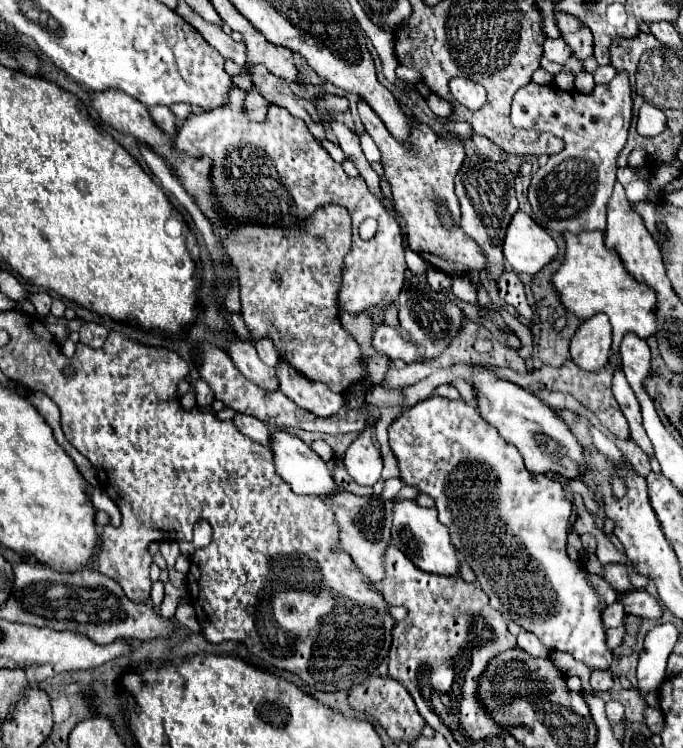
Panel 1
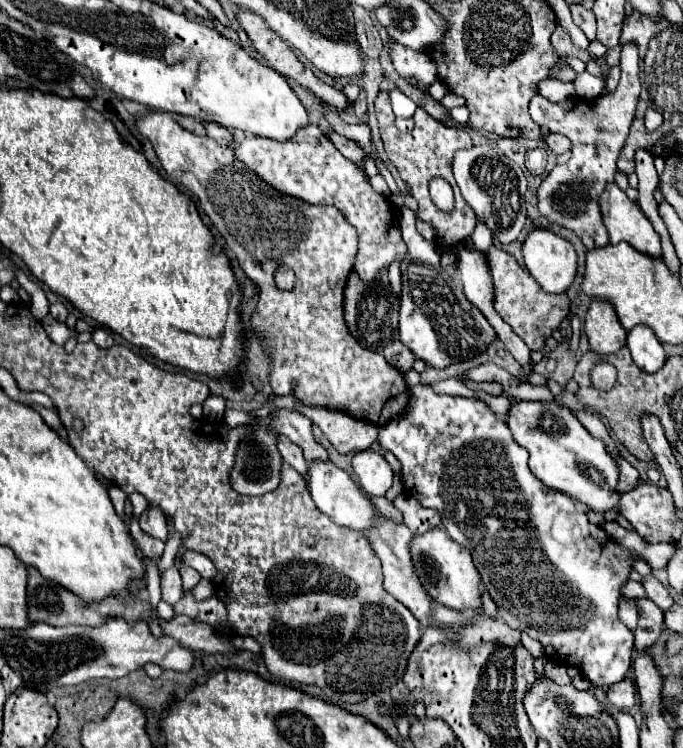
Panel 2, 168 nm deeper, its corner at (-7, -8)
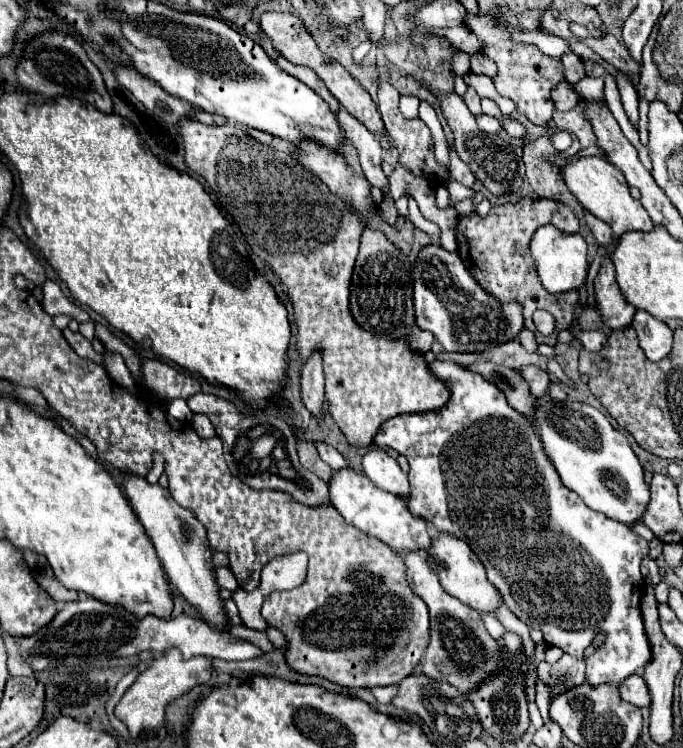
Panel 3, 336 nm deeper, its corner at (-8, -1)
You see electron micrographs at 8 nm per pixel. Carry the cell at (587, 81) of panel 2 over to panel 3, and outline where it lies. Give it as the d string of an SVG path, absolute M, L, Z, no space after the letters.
M566 53L566 55L562 55L562 63L564 63L564 69L566 69L564 75L566 75L566 79L570 83L576 83L576 81L580 81L584 77L584 63L580 61L578 55Z

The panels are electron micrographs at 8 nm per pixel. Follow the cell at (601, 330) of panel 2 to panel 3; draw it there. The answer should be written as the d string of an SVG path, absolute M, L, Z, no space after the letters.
M604 261L598 277L594 279L594 301L594 307L600 313L606 327L610 327L612 331L622 331L624 327L630 327L636 309L624 303L610 261Z

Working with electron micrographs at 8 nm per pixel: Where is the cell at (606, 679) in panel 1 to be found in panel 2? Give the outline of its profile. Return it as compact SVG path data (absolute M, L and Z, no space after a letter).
M625 678L625 680L621 680L619 684L611 686L611 688L607 690L607 700L609 700L611 706L615 706L617 710L623 710L623 712L631 710L631 708L637 704L633 680L631 680L631 678Z

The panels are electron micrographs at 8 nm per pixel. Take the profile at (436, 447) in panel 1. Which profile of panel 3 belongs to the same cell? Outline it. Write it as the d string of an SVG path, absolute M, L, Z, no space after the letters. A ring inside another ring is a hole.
M434 361L430 371L450 391L448 403L434 411L392 417L374 437L374 443L396 449L410 463L412 493L406 501L408 509L434 523L438 531L462 537L482 561L488 581L500 591L504 605L528 627L540 629L546 645L556 645L568 655L584 659L590 685L618 685L626 677L640 673L650 659L640 615L644 587L640 563L648 555L648 541L638 537L628 525L588 509L572 489L562 485L540 447L540 439L536 439L536 431L532 431L532 423L506 403L504 393L496 385L458 363ZM462 489L486 489L480 491L482 503L478 507L460 505ZM598 631L606 631L606 641L594 655L584 657L584 649Z

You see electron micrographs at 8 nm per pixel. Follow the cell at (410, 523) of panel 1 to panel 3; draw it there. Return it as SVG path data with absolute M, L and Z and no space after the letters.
M440 533L438 537L432 539L430 549L426 551L426 559L428 559L430 569L438 575L440 585L444 587L444 591L448 595L454 595L456 599L460 599L468 607L472 607L476 611L482 611L482 613L490 613L490 611L498 609L498 605L500 605L500 593L486 579L484 565L474 555L474 551L468 547L468 543L464 543L462 539L456 539L452 535L448 535L448 533Z

